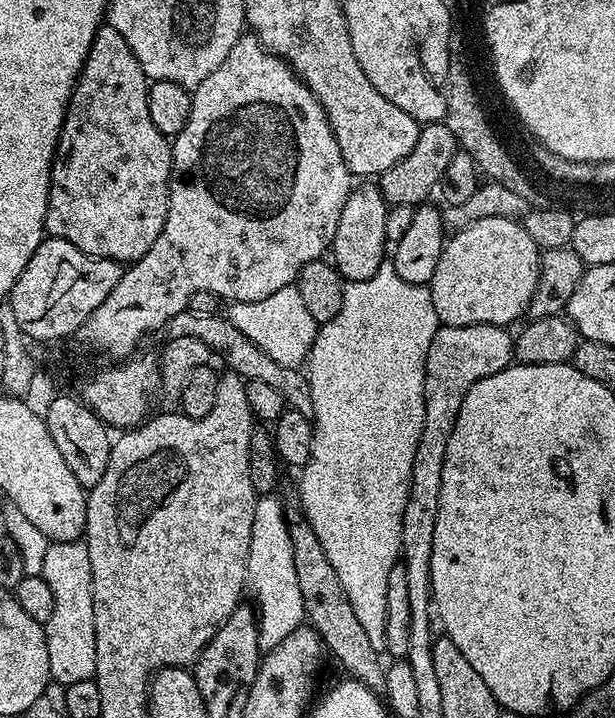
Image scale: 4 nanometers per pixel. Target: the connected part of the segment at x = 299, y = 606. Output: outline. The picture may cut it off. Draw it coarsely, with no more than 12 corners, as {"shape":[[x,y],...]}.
{"shape":[[259,497],[247,587],[260,647],[305,623],[284,508]]}

